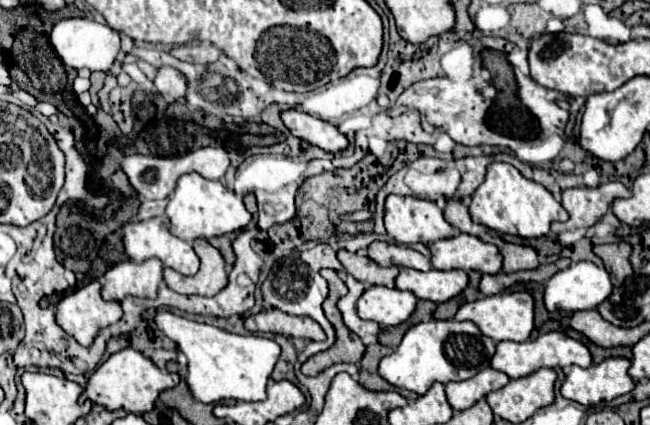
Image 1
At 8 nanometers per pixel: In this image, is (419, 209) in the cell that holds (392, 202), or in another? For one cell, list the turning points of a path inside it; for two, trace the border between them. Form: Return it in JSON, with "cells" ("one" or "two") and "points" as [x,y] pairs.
{"cells":"one","points":[[407,206],[419,208]]}

